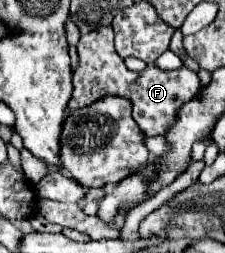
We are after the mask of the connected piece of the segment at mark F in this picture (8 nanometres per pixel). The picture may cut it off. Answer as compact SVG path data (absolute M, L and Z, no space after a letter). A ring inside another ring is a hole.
M100 27L88 35L82 35L77 45L77 53L80 55L80 65L72 73L74 95L68 107L78 109L80 105L88 105L104 95L126 97L132 101L134 121L146 135L164 135L168 123L172 123L172 117L176 115L176 109L184 101L192 99L200 87L198 75L188 67L180 67L176 71L162 71L156 65L150 65L140 73L130 71L114 49L114 31L110 27Z

